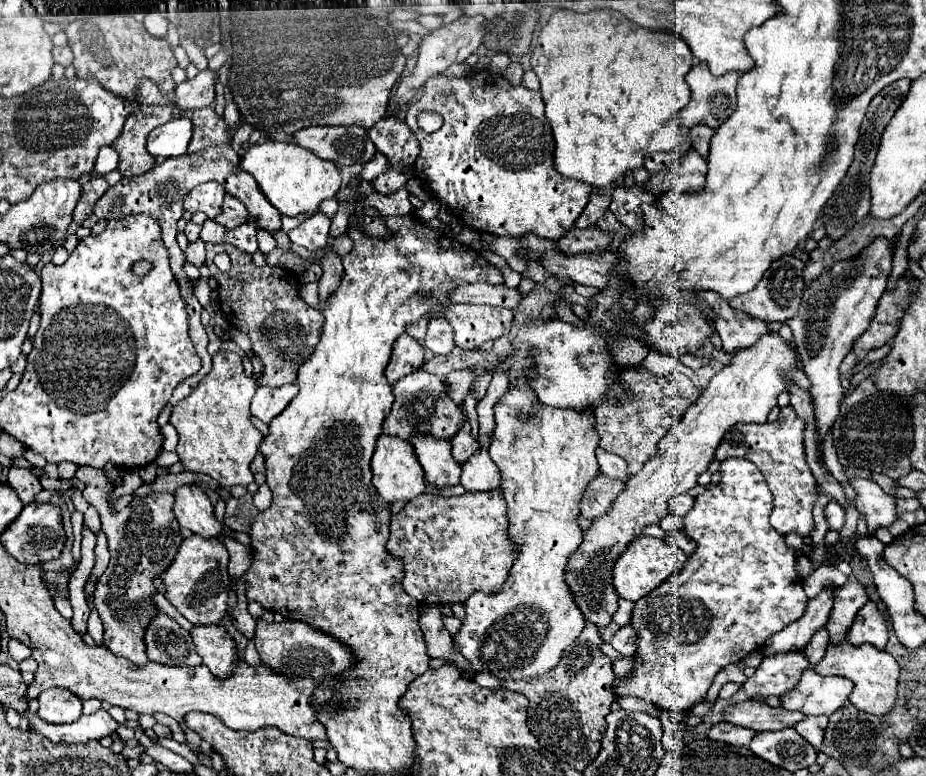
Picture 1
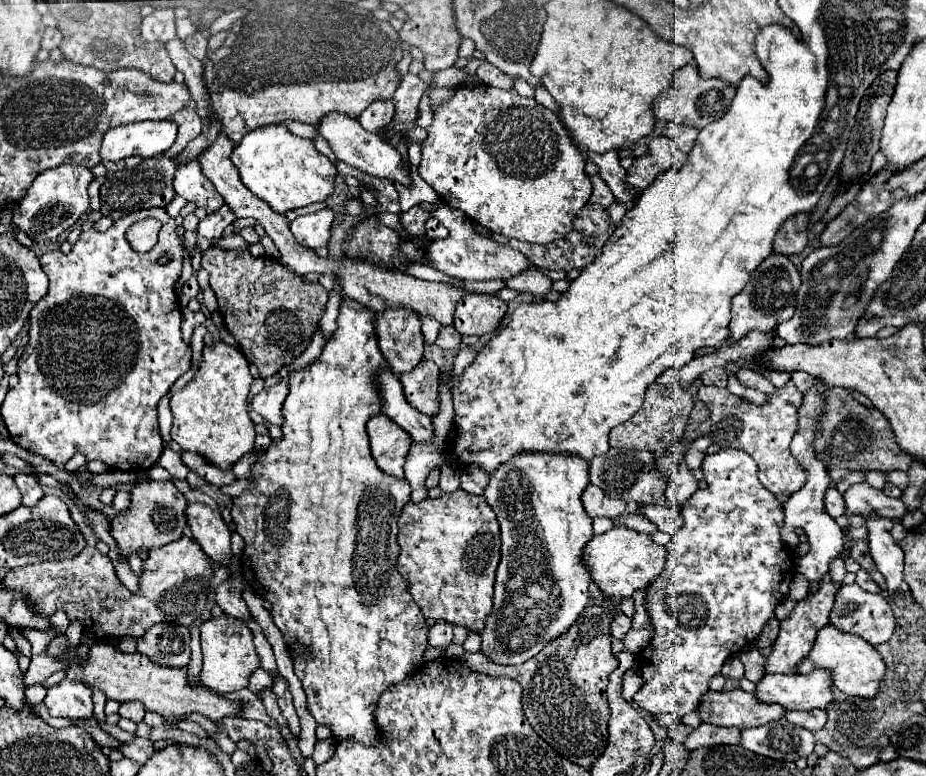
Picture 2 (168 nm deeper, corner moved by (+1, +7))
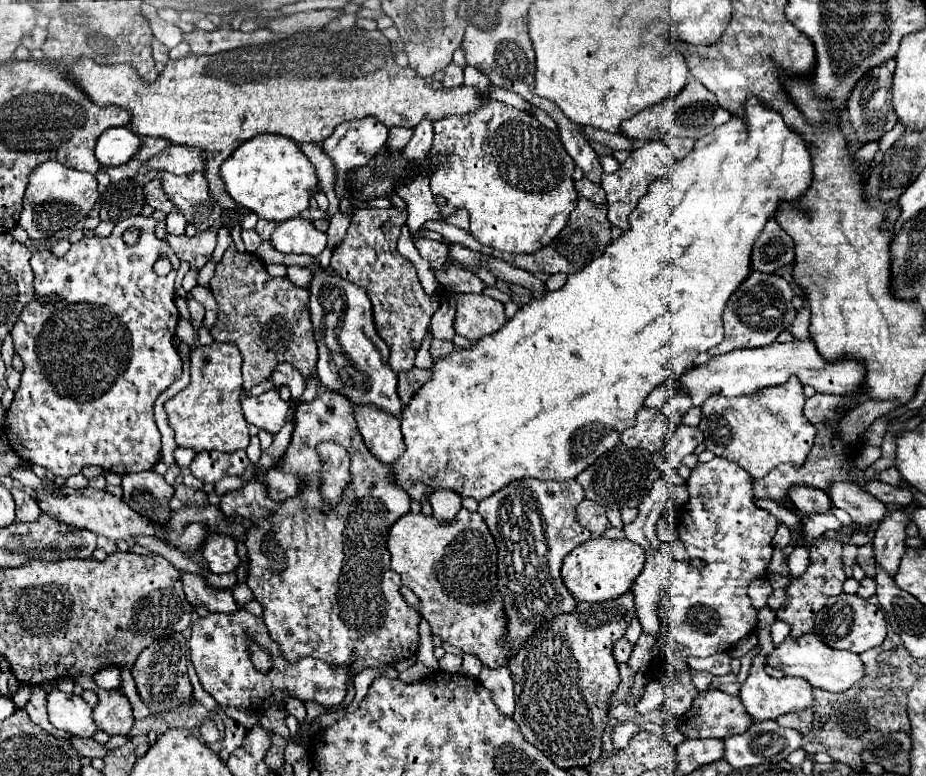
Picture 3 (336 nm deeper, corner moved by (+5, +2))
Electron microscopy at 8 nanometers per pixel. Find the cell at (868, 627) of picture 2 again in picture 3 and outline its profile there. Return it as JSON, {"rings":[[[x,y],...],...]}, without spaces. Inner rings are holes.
{"rings":[[[840,593],[836,597],[828,597],[826,605],[818,611],[814,619],[814,635],[822,637],[822,641],[828,647],[834,649],[846,649],[856,655],[878,647],[886,637],[886,619],[878,605],[858,597],[858,595],[846,595]]]}

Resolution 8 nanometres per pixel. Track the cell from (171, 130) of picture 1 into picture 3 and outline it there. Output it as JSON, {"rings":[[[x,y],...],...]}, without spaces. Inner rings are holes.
{"rings":[[[130,127],[108,129],[98,137],[94,155],[104,167],[118,167],[134,157],[140,149],[140,137]]]}

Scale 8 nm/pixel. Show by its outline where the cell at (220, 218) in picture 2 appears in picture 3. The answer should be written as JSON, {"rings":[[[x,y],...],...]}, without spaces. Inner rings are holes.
{"rings":[[[218,225],[202,231],[196,237],[186,237],[186,235],[166,235],[164,237],[164,241],[174,249],[180,261],[186,261],[190,265],[190,271],[184,275],[184,281],[182,281],[182,287],[186,291],[190,291],[196,285],[198,271],[210,261],[210,255],[216,245],[216,233],[218,233]]]}

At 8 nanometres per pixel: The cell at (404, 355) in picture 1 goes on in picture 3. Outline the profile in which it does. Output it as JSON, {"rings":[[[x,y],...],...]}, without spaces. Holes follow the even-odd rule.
{"rings":[[[356,209],[346,233],[346,239],[334,249],[330,267],[344,279],[364,287],[374,305],[374,321],[378,335],[390,347],[392,371],[408,371],[414,367],[416,349],[428,333],[428,325],[436,309],[440,307],[438,295],[424,293],[416,267],[404,255],[398,253],[396,243],[400,229],[406,223],[404,209]]]}

